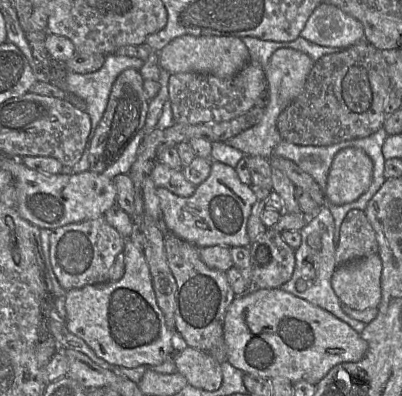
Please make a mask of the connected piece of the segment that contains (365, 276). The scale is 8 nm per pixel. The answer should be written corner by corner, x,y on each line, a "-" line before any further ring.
379,254
337,266
331,285
341,304
358,311
378,308
382,269

